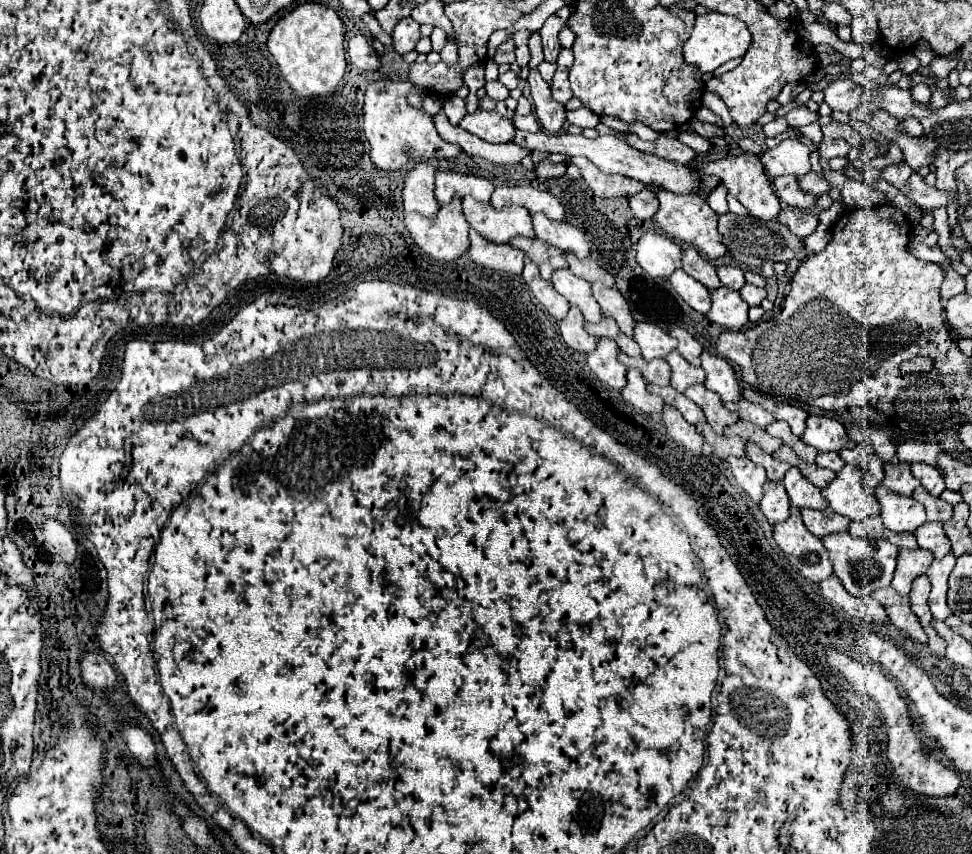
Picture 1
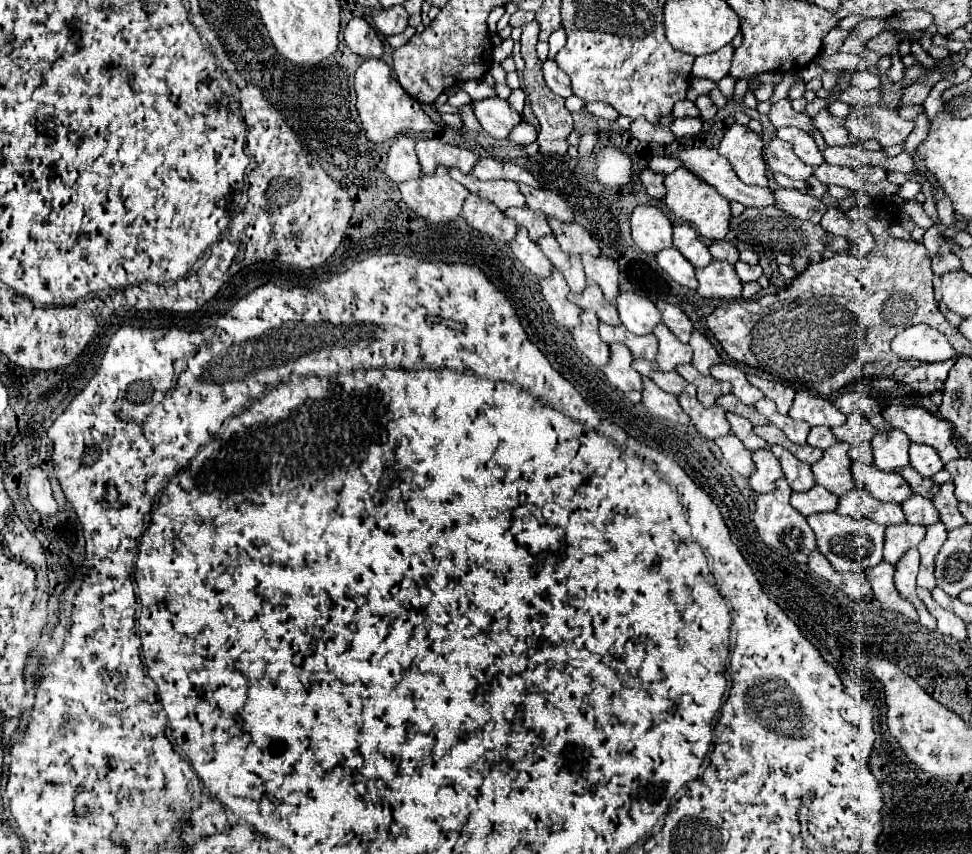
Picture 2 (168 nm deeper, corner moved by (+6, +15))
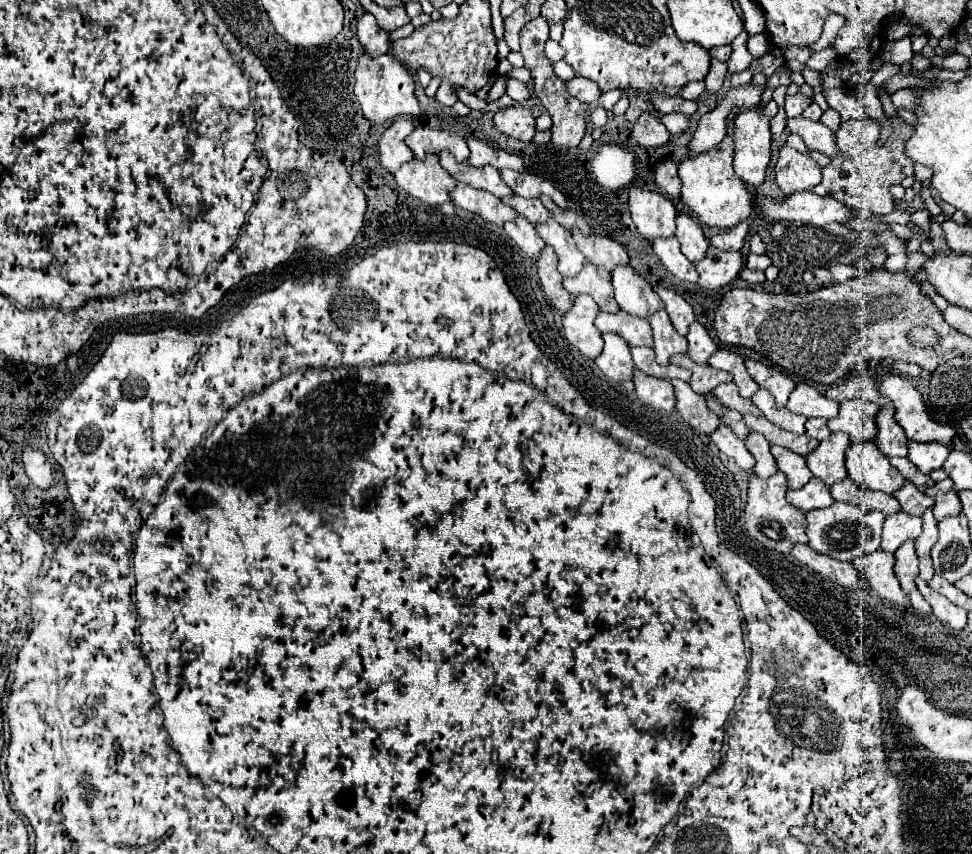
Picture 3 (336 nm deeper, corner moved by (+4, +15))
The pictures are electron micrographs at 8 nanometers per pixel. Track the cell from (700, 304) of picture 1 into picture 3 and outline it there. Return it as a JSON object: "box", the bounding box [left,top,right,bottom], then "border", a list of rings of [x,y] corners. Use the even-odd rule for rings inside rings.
{"box":[652,236,698,282],"border":[[[674,236],[664,238],[664,240],[654,240],[652,248],[658,254],[658,258],[662,260],[662,264],[666,266],[666,270],[670,274],[674,274],[678,280],[698,282],[698,272],[696,272],[694,264],[682,254],[680,242]]]}

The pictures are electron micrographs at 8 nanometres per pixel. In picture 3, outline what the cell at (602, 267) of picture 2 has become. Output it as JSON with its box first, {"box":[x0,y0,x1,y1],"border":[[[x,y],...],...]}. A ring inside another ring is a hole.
{"box":[572,232,628,276],"border":[[[572,232],[572,236],[578,250],[586,256],[590,264],[594,264],[600,272],[604,272],[604,276],[610,276],[616,266],[628,264],[628,254],[618,242],[594,234],[584,238],[580,236],[580,232]]]}

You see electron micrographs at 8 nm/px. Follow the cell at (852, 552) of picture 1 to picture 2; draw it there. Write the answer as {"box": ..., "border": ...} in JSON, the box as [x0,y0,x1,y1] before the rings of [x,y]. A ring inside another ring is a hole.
{"box":[806,512,884,572],"border":[[[822,512],[806,518],[808,526],[816,534],[818,552],[830,560],[830,564],[840,572],[864,572],[866,568],[882,562],[882,546],[884,546],[884,528],[866,518],[850,518],[840,516],[838,512]]]}

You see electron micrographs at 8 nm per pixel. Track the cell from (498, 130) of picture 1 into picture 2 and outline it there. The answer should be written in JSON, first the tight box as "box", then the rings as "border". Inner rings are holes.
{"box":[474,96,522,138],"border":[[[498,96],[474,102],[474,114],[482,124],[482,128],[490,132],[494,138],[508,138],[512,128],[522,122],[522,116],[514,108],[510,108],[506,100]]]}

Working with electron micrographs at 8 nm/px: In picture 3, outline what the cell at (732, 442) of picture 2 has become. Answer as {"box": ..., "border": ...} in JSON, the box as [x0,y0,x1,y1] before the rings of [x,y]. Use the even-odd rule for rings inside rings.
{"box":[710,424,754,472],"border":[[[722,424],[716,432],[710,434],[710,438],[712,438],[714,444],[718,446],[718,450],[724,452],[726,456],[730,456],[740,468],[744,468],[746,472],[752,470],[752,466],[754,466],[754,456],[746,450],[744,440],[736,438],[736,434],[732,432],[732,428],[728,428],[726,424]]]}

